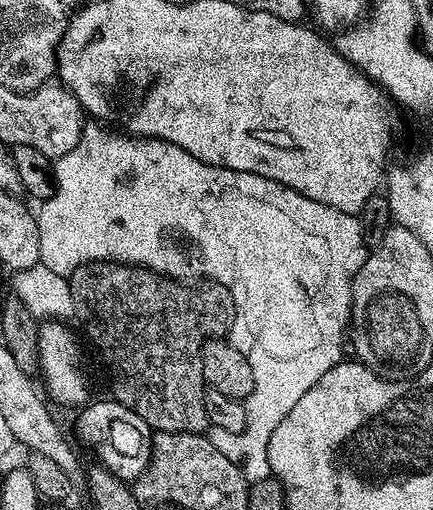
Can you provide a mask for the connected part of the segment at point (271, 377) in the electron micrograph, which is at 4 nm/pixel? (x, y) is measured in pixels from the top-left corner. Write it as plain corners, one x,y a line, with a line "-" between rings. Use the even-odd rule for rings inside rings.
113,133
113,141
119,143
101,143
99,141
99,149
95,155
103,153
103,151
129,151
127,147
131,147
131,153
135,161
131,161
133,165
127,165
129,171
105,171
105,173
79,173
79,163
77,157
59,157
53,165
53,194
48,199
40,204
39,210
43,213
43,225
47,227
49,219
59,219
65,223
75,221
75,227
71,229
83,229
83,225
87,225
87,231
83,231
83,235
93,235
91,239
87,239
87,243
91,243
91,247
87,247
87,265
80,267
75,265
73,274
68,276
68,281
71,291
71,301
73,302
73,315
75,319
85,326
84,338
97,339
97,343
101,343
101,347
105,347
105,359
109,359
109,371
113,371
113,387
109,395
116,401
122,403
127,409
131,409
139,417
143,417
143,421
147,421
147,425
153,431
170,431
171,433
195,433
202,434
209,427
209,418
207,417
207,409
205,408
205,392
207,384
203,377
203,365
201,364
201,351
205,344
209,342
207,337
201,340
203,333
203,321
209,315
199,315
193,311
193,299
191,293
187,289
183,289
183,281
185,275
185,253
177,244
176,235
181,233
182,237
189,243
194,243
197,246
197,251
201,254
201,267
206,271
208,278
214,282
222,283
229,290
229,296
233,299
233,325
231,328
231,342
244,350
245,356
249,359
251,365
251,373
253,374
253,388
249,396
243,400
245,404
245,430
239,433
227,433
218,427
212,428
208,432
211,445
215,445
215,449
219,449
219,453
223,453
223,457
227,457
230,461
235,461
235,465
239,465
239,469
244,473
245,478
253,481
258,478
257,459
259,461
265,459
267,453
267,445
271,441
271,433
275,433
275,429
279,429
279,421
283,421
283,417
287,417
287,413
291,413
291,409
295,409
295,404
299,402
299,397
303,397
303,393
307,393
307,389
311,389
311,385
315,385
315,381
319,381
319,377
323,377
323,373
327,373
327,369
331,369
336,363
342,362
341,342
346,342
347,328
351,323
353,313
353,279
359,273
359,269
365,263
367,248
363,241
363,233
361,232
361,220
357,215
348,215
339,209
331,209
331,205
323,205
319,201
311,201
307,197
303,197
303,193
295,193
295,189
287,189
281,183
271,181
267,177
259,177
255,173
243,173
242,171
232,171
226,167
216,167
210,163
199,161
195,157
191,157
191,153
184,151
179,145
168,143
162,139
143,139
140,137
130,137
126,143
123,143
123,133
-
153,157
155,163
147,165
145,159
-
101,223
107,223
107,235
111,231
111,257
105,257
105,263
97,263
97,255
103,255
103,243
99,239
103,227
-
120,263
135,263
141,267
117,267
-
153,271
174,275
176,278
164,279
161,275
156,275

